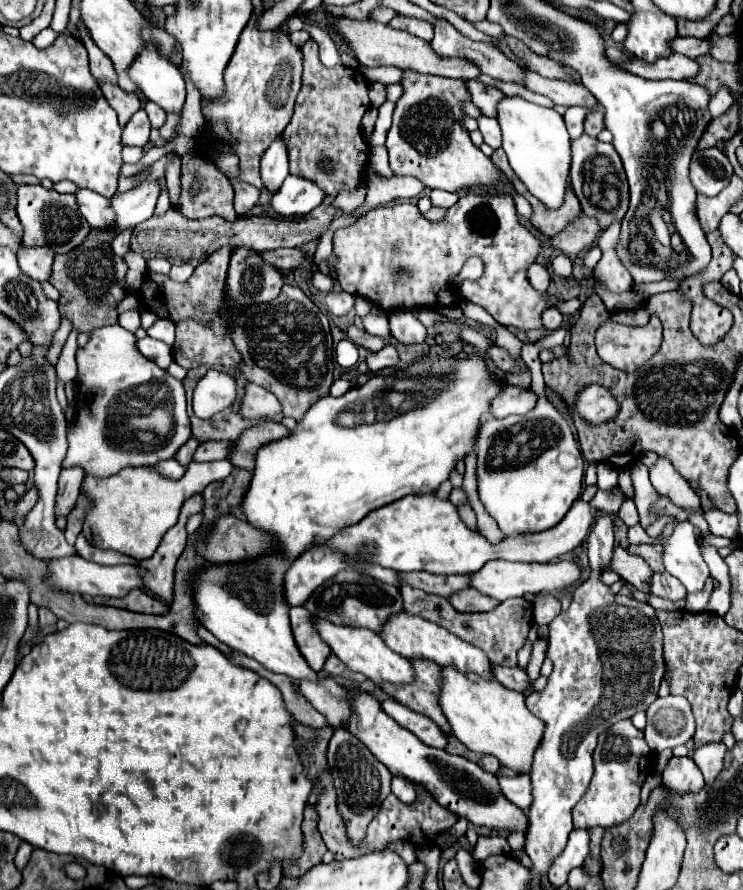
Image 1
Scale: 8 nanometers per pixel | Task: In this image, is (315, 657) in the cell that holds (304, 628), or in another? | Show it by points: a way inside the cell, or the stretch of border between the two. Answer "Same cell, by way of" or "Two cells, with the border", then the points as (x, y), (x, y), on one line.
Same cell, by way of (313, 643)

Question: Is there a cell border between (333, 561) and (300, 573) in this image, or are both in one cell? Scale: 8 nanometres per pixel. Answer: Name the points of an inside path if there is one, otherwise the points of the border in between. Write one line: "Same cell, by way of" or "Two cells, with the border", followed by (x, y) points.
Same cell, by way of (316, 568)

